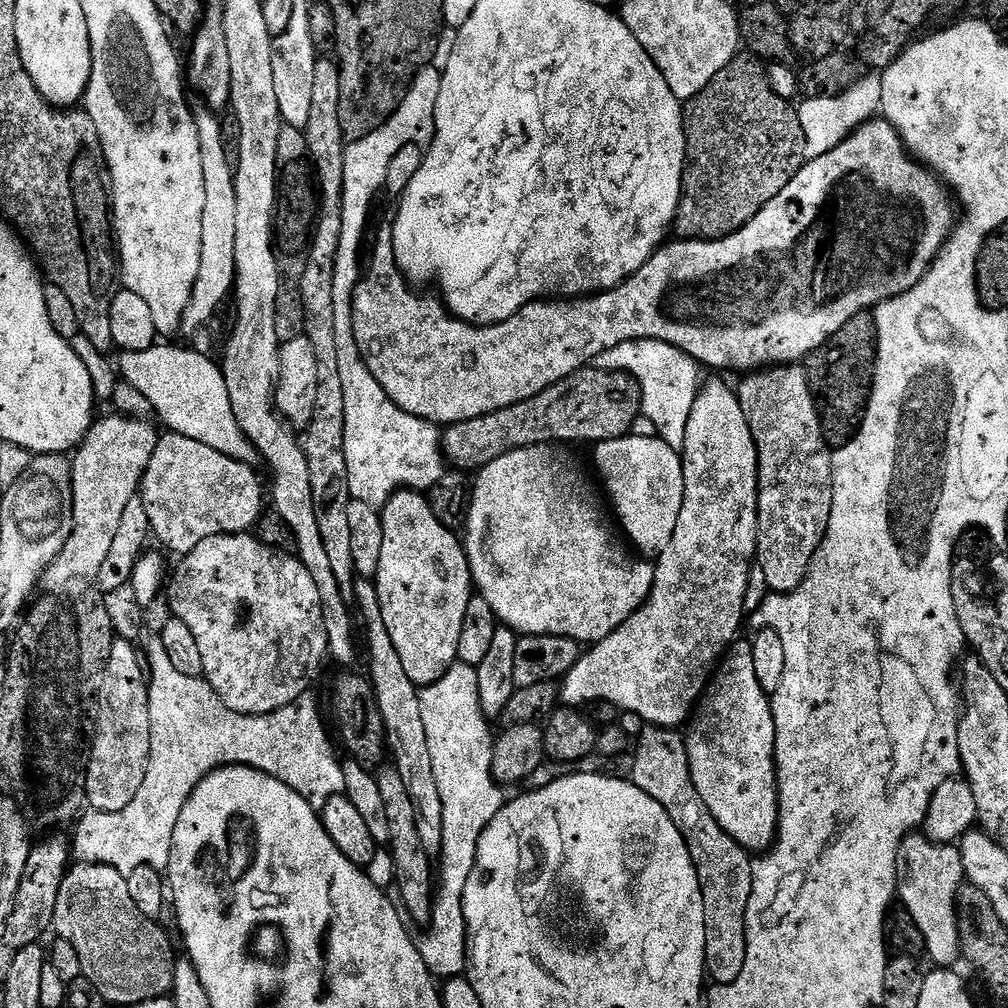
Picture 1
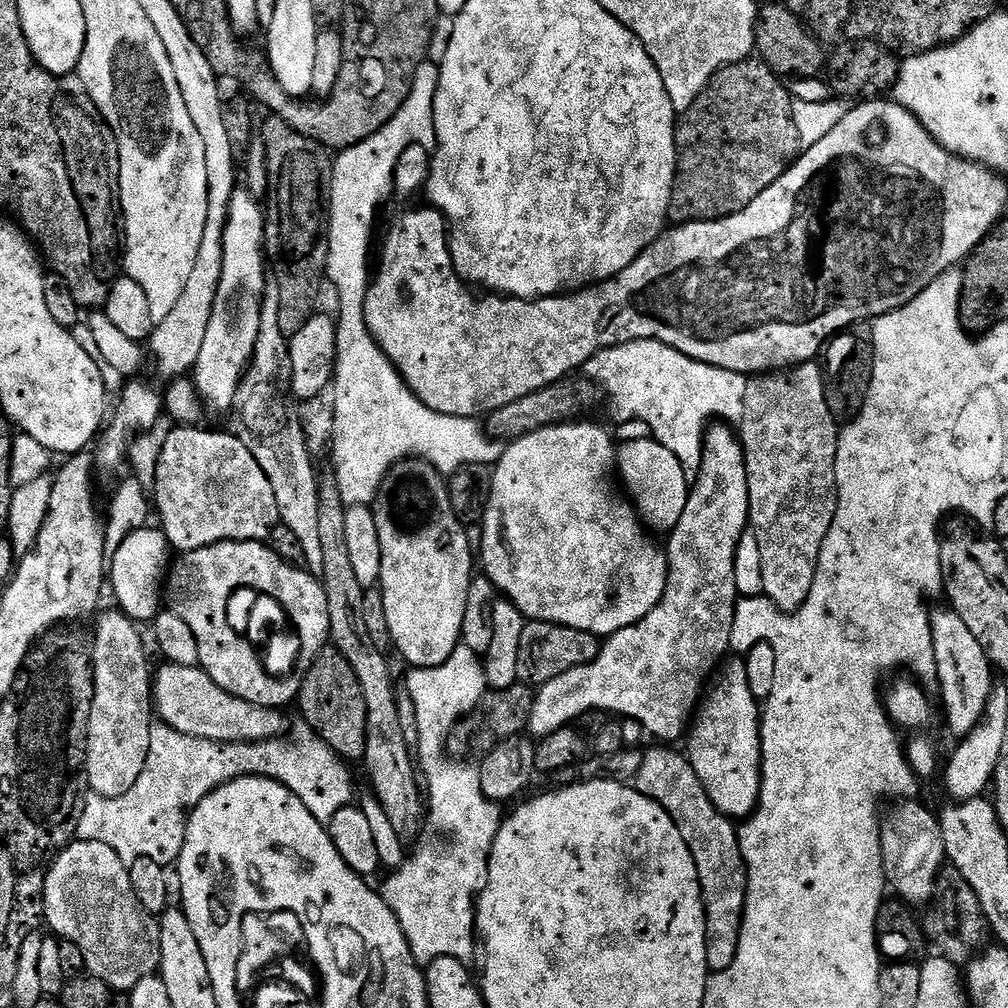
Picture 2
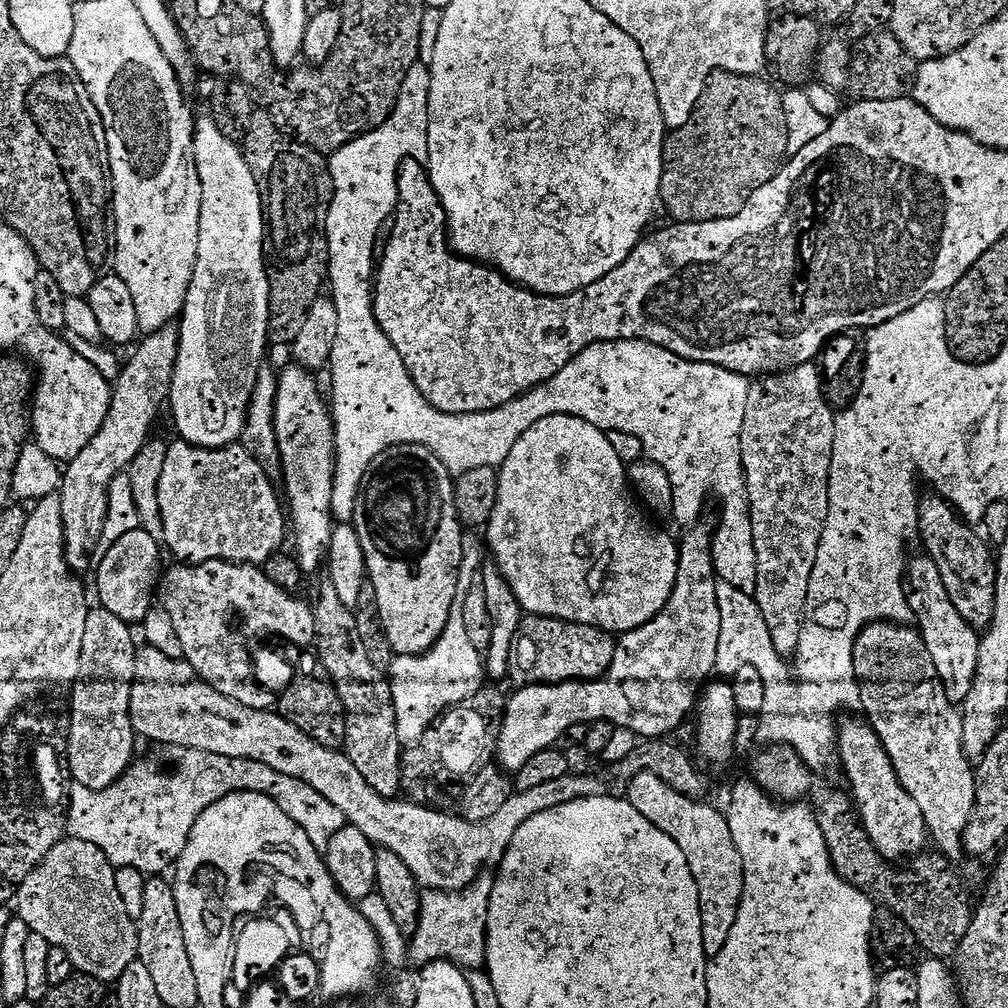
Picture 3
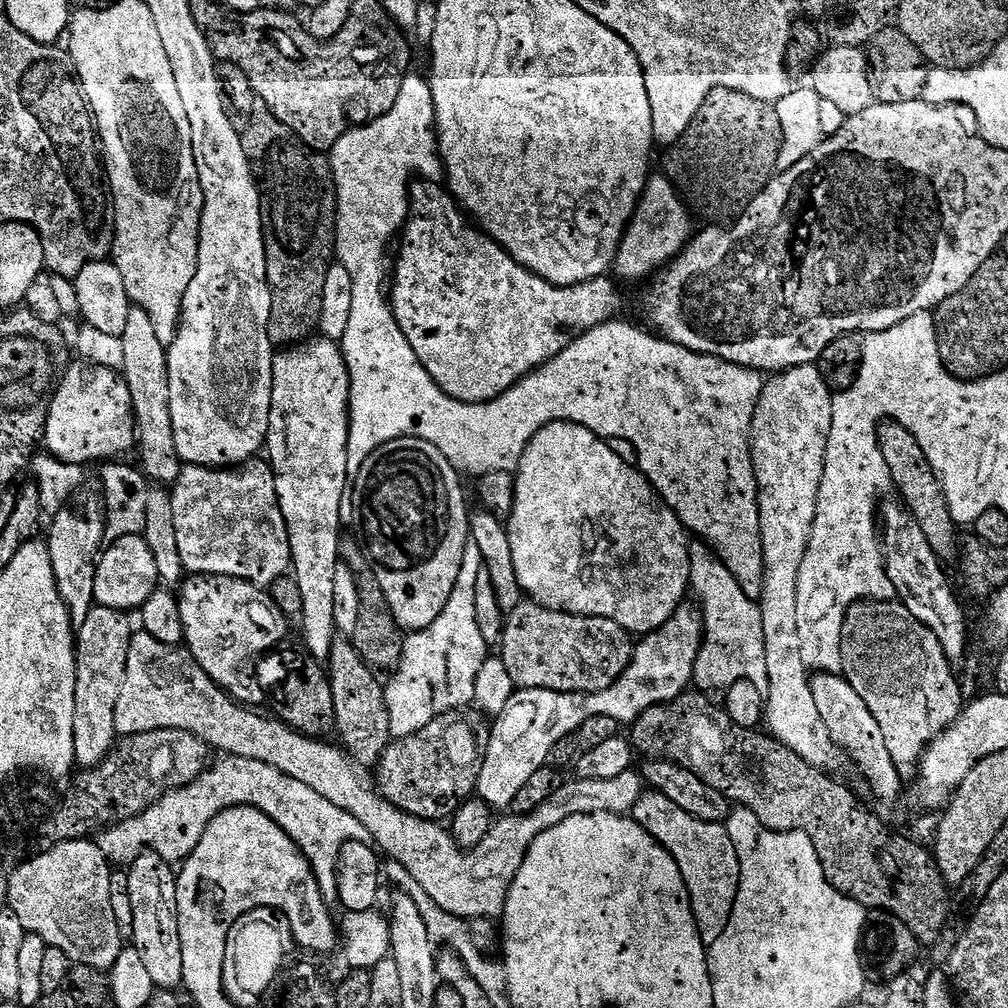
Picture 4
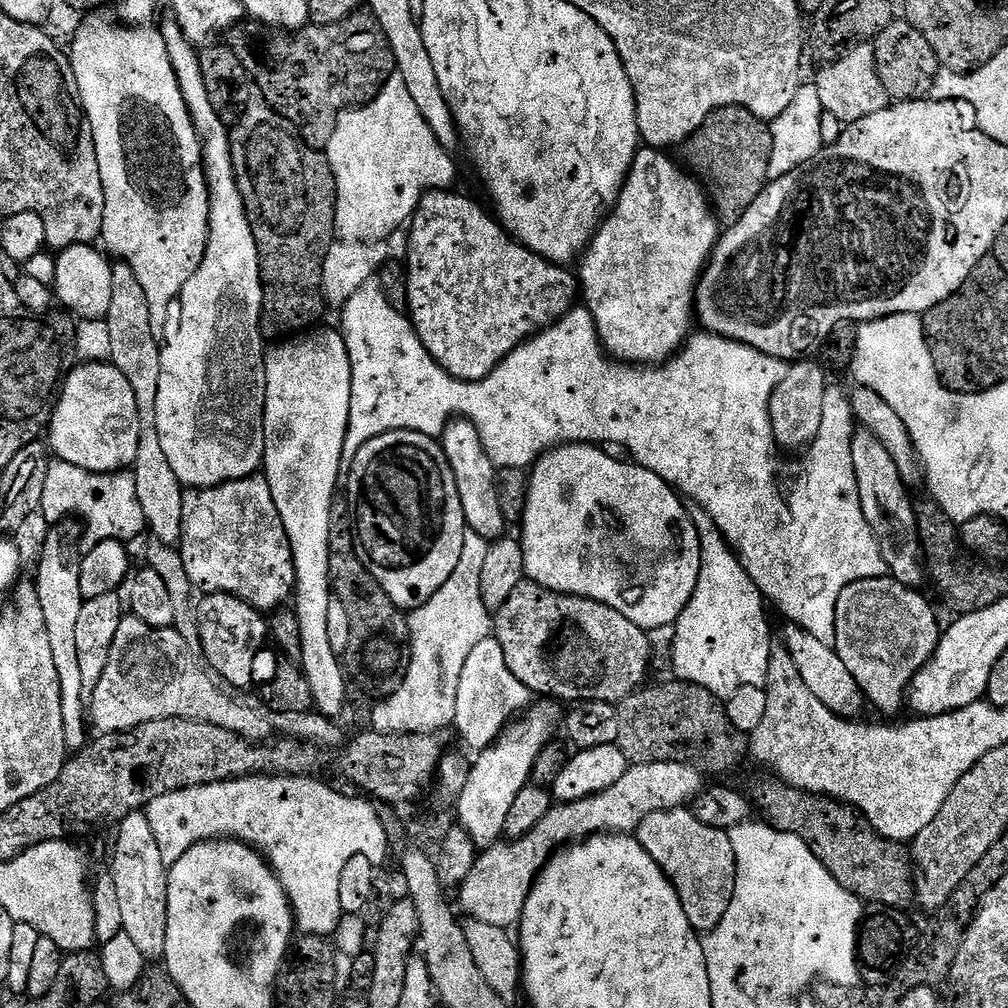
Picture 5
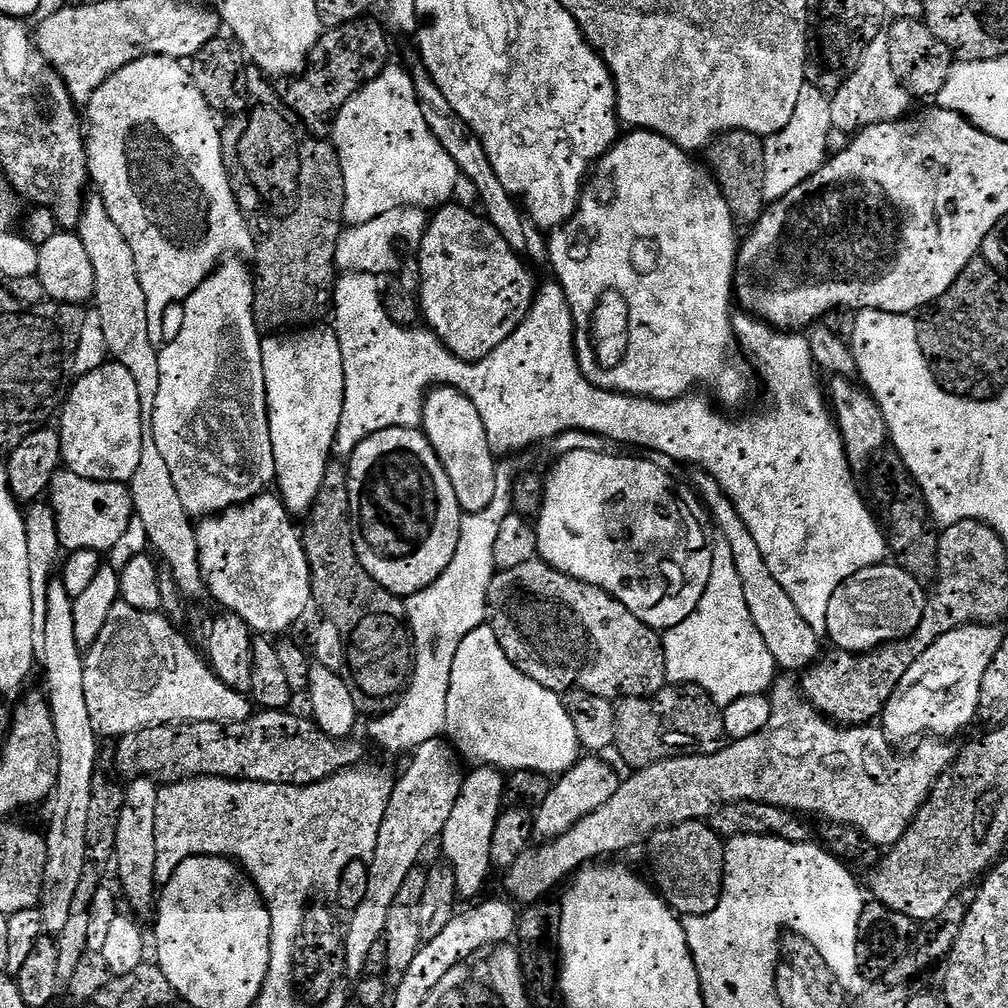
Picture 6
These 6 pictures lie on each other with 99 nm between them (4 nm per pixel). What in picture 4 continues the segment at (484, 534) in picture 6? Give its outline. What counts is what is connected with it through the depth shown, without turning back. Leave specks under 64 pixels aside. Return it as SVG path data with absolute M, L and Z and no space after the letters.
M468 543L466 554L462 554L462 570L458 574L458 582L454 582L454 590L442 614L438 614L438 618L434 618L434 622L430 622L430 626L426 626L421 632L405 635L400 665L391 673L392 681L387 681L384 690L390 733L393 737L414 734L422 730L422 726L430 726L434 718L455 713L460 710L456 708L462 707L463 704L473 703L478 670L490 656L490 645L484 641L482 633L478 631L478 618L474 615L474 586L478 583L478 570L483 567L484 559L482 554L478 554L478 546Z

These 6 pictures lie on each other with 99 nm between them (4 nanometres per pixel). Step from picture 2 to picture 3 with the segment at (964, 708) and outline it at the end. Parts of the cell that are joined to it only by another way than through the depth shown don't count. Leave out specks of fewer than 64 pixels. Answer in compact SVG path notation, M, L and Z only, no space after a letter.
M919 554L907 561L906 588L908 605L914 617L915 627L920 637L926 642L926 650L930 650L930 658L934 658L934 670L938 670L938 678L953 702L962 702L970 694L970 686L974 686L974 670L978 670L978 646L980 636L977 629L971 628L954 610L954 602L950 602L950 594L946 594L946 586L942 586L942 574L938 574L938 566L927 554Z

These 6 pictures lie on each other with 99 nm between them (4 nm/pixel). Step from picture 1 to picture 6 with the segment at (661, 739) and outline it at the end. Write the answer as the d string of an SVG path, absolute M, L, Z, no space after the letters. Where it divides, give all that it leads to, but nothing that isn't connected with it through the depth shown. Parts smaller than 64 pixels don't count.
M704 822L679 824L673 828L663 828L655 832L647 841L648 860L656 875L655 887L673 912L681 917L708 916L718 906L720 891L724 889L724 845L720 833Z

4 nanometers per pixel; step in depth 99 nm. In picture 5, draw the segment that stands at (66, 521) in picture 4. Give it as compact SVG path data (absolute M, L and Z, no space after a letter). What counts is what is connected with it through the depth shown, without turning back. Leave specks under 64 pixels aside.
M52 530L44 540L44 553L40 556L40 565L36 568L34 583L38 590L38 600L42 602L42 614L46 617L46 630L50 634L50 646L53 647L54 666L58 669L58 682L62 686L62 720L66 730L66 742L69 749L80 750L85 747L84 724L86 728L86 694L82 690L82 673L78 663L77 627L78 614L82 614L85 599L82 594L80 581L81 553L76 553L76 548L63 536L62 533Z

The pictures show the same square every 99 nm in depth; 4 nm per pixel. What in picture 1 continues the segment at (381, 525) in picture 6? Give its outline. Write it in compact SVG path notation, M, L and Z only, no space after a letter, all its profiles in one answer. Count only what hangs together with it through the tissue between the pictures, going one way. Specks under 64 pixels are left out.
M401 490L396 492L384 503L384 507L380 512L380 521L382 522L382 550L384 551L384 556L378 562L374 583L378 590L378 602L384 605L382 622L386 622L386 630L390 634L390 642L394 642L394 650L398 650L398 659L402 661L402 666L405 668L410 682L414 682L417 686L433 684L438 682L438 678L442 678L449 672L453 664L457 663L458 660L458 642L462 638L462 622L466 622L466 606L470 606L474 595L472 571L468 565L468 554L461 537L459 540L456 537L459 535L453 529L442 526L442 522L438 522L438 518L434 518L434 510L423 491Z

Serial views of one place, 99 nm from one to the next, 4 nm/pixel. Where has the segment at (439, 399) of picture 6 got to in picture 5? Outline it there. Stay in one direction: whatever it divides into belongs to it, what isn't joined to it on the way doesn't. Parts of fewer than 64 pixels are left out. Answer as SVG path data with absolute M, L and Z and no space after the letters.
M456 418L444 429L442 447L450 470L454 474L454 482L458 486L458 498L462 498L462 514L468 532L478 534L483 540L493 542L505 535L506 525L502 518L502 506L498 506L498 486L496 485L496 464L490 462L490 454L486 454L484 443L480 440L478 430L469 420Z

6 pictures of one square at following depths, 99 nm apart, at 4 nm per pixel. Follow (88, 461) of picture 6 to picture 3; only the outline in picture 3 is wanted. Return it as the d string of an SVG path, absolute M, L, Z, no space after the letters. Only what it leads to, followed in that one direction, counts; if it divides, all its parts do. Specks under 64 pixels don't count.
M47 330L39 334L40 344L32 348L33 354L40 356L40 372L38 368L34 395L30 400L30 428L34 433L35 443L39 444L42 450L46 450L46 454L50 454L57 462L67 462L82 454L82 450L86 450L86 442L90 442L90 438L98 434L102 422L106 422L106 414L110 410L112 401L112 390L110 381L104 378L90 362L82 358L82 355L75 352L67 339Z

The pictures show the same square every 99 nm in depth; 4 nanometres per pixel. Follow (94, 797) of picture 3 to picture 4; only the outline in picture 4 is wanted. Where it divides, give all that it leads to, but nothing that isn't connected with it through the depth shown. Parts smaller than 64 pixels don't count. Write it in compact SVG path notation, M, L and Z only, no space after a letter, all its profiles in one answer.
M227 754L221 755L219 759L217 764L216 761L209 763L197 780L166 793L161 800L154 802L154 806L150 806L144 812L129 820L121 820L119 824L105 827L99 833L101 836L98 836L98 843L104 855L117 865L119 865L118 863L127 865L135 860L141 852L151 850L169 862L183 862L198 846L208 823L218 814L222 814L222 810L250 806L262 810L262 814L269 816L300 847L300 851L303 852L312 868L312 873L316 875L316 885L324 895L325 901L335 901L337 899L336 867L338 866L339 850L351 840L367 841L369 835L366 826L362 826L362 822L358 822L358 818L354 818L346 810L338 810L338 806L334 806L334 802L326 802L326 798L322 798L322 794L318 794L318 790L310 790L310 786L298 782L298 778L290 778L286 774L282 774L282 770L274 770L274 766L266 766L266 762L254 762L254 758L238 758Z

